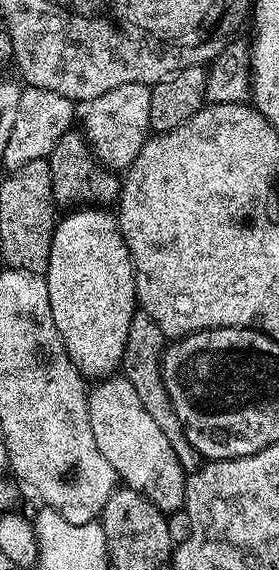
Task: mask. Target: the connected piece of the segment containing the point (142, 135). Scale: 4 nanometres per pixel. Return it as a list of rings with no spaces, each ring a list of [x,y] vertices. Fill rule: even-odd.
[[[145,84],[117,86],[113,90],[86,101],[84,108],[87,109],[84,112],[82,109],[81,112],[81,120],[83,116],[81,132],[94,159],[104,165],[112,164],[112,166],[107,165],[112,169],[126,169],[135,159],[136,153],[142,148],[142,144],[149,134],[149,129],[152,127],[150,87]]]

